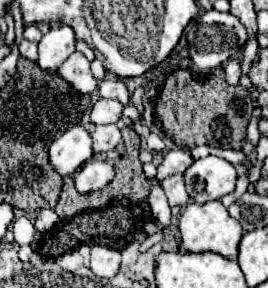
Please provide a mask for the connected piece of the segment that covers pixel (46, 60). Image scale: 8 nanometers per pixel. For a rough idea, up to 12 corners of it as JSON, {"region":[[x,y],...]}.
{"region":[[61,25],[39,41],[37,65],[53,73],[73,51],[75,33]]}

